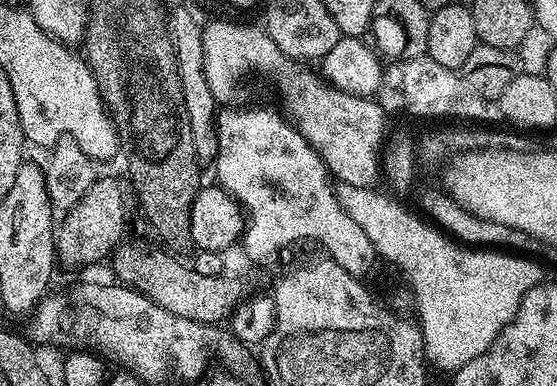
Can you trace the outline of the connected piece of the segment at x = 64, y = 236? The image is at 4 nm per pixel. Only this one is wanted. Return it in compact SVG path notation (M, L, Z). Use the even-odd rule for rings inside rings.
M98 177L91 184L91 188L87 188L87 192L83 192L83 200L79 200L79 204L71 207L63 218L65 219L62 222L60 219L55 230L56 257L60 261L62 258L69 266L89 266L92 262L99 261L105 253L106 257L110 253L111 247L122 241L121 232L125 228L125 190L113 178Z

